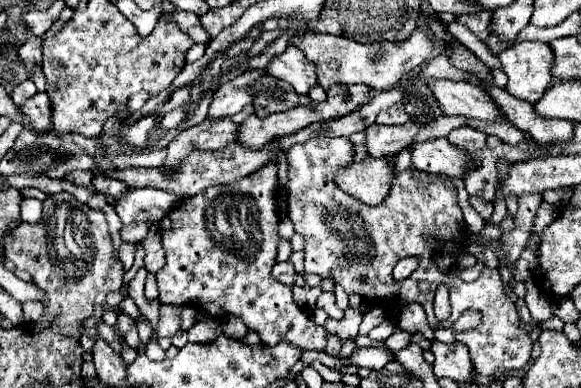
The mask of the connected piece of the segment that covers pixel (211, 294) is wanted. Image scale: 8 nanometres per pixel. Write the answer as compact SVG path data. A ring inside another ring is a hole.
M268 162L264 164L260 170L256 170L252 176L242 178L234 184L224 184L224 186L210 186L208 190L192 196L192 198L184 198L172 212L168 212L162 222L160 222L160 234L162 234L162 246L166 250L166 266L156 274L156 282L158 282L158 290L160 290L160 300L162 304L174 304L174 306L196 306L198 310L204 310L206 314L210 314L212 318L224 318L224 316L236 316L240 318L250 330L254 330L264 346L276 346L278 342L286 340L290 344L294 344L300 350L316 350L316 352L324 352L324 346L327 344L327 330L323 326L316 326L308 316L304 316L304 310L298 308L292 300L292 288L278 282L270 272L276 264L276 248L278 248L278 210L276 210L276 198L278 198L278 166L276 162Z

